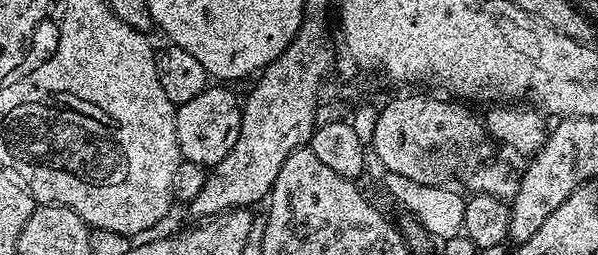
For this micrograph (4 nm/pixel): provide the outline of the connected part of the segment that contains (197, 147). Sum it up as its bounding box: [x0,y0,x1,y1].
[175,85,243,168]

